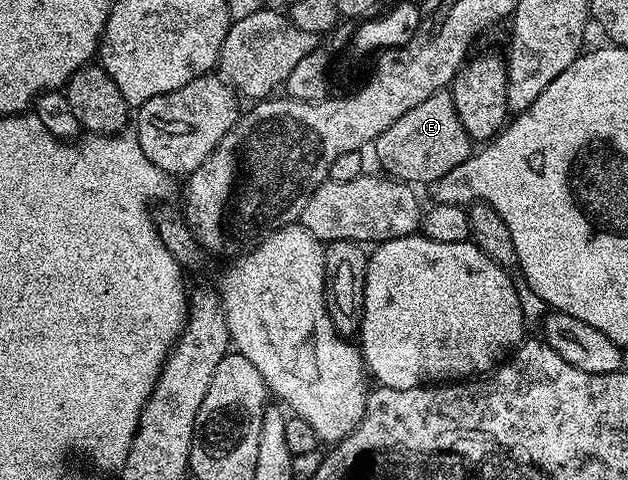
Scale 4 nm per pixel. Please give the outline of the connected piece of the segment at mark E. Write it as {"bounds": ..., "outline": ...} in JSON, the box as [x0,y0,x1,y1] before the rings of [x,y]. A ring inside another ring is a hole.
{"bounds":[372,91,472,186],"outline":[[[443,91],[428,95],[424,103],[400,115],[400,119],[396,119],[388,131],[381,133],[372,142],[373,149],[374,157],[383,169],[381,172],[387,178],[413,183],[415,186],[429,186],[448,175],[452,167],[460,167],[460,163],[470,158],[472,142],[464,131],[464,125],[460,123],[460,117],[456,115],[453,92]]]}

